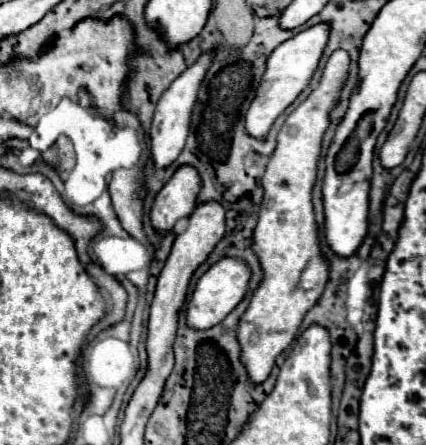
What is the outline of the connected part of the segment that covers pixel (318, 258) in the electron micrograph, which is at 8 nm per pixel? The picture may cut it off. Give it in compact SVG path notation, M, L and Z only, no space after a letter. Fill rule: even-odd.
M333 51L323 69L319 85L285 119L277 135L277 147L261 177L263 201L259 207L257 225L253 229L253 253L259 257L263 279L237 325L241 363L249 375L249 383L253 385L261 385L271 375L277 355L293 343L305 311L317 303L329 279L329 263L323 259L319 249L311 191L317 179L321 139L329 127L329 111L337 103L339 91L347 79L347 71L347 51Z

